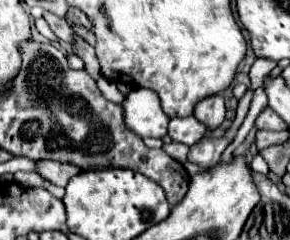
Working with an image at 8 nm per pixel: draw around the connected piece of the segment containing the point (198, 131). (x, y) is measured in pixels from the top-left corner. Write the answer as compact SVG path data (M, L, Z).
M193 115L183 117L183 119L177 117L177 119L171 119L171 123L169 123L169 137L187 147L195 145L205 133L207 133L205 125L201 125Z

